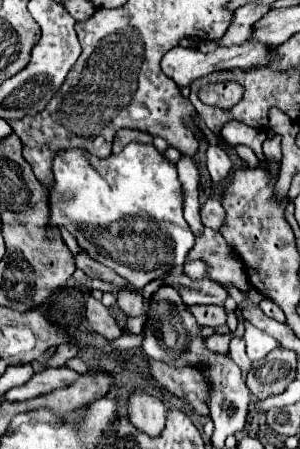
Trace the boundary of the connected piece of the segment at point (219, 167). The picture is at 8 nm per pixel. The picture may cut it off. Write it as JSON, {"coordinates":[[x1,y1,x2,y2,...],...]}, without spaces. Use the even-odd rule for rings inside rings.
{"coordinates":[[219,147,207,149,207,171,215,185,221,185,231,175,231,169,233,169,233,163,231,163,229,155,223,153,223,149,219,149]]}

